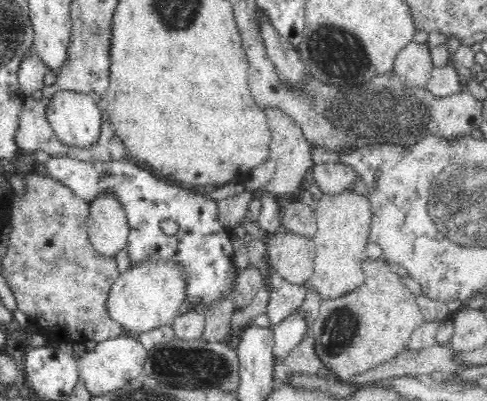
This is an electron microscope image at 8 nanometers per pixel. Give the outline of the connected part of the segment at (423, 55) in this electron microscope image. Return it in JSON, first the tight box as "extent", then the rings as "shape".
{"extent":[391,41,432,86],"shape":[[[412,41],[397,54],[391,72],[410,86],[425,86],[432,70],[431,50],[428,42]]]}

